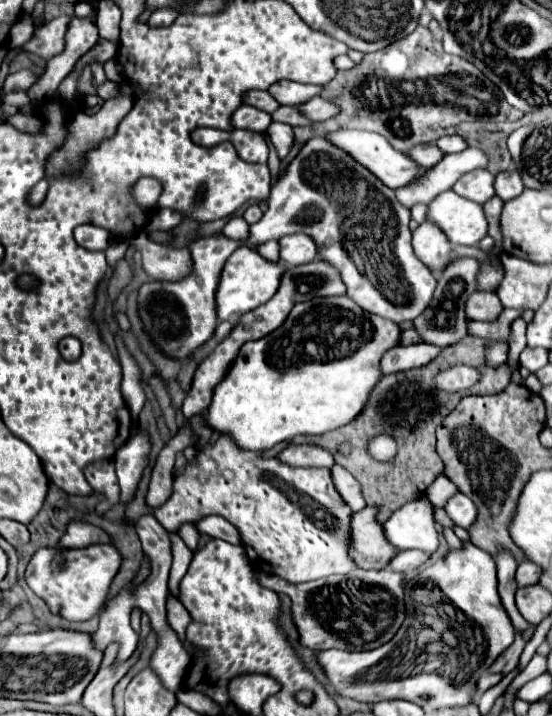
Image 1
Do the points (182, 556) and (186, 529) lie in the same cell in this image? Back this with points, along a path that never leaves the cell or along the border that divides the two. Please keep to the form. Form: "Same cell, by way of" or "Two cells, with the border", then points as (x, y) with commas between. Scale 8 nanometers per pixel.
Two cells, with the border (177, 531), (178, 535), (180, 535), (180, 537), (182, 538), (182, 541), (184, 541), (184, 543), (186, 543), (186, 545), (189, 548), (194, 549)

